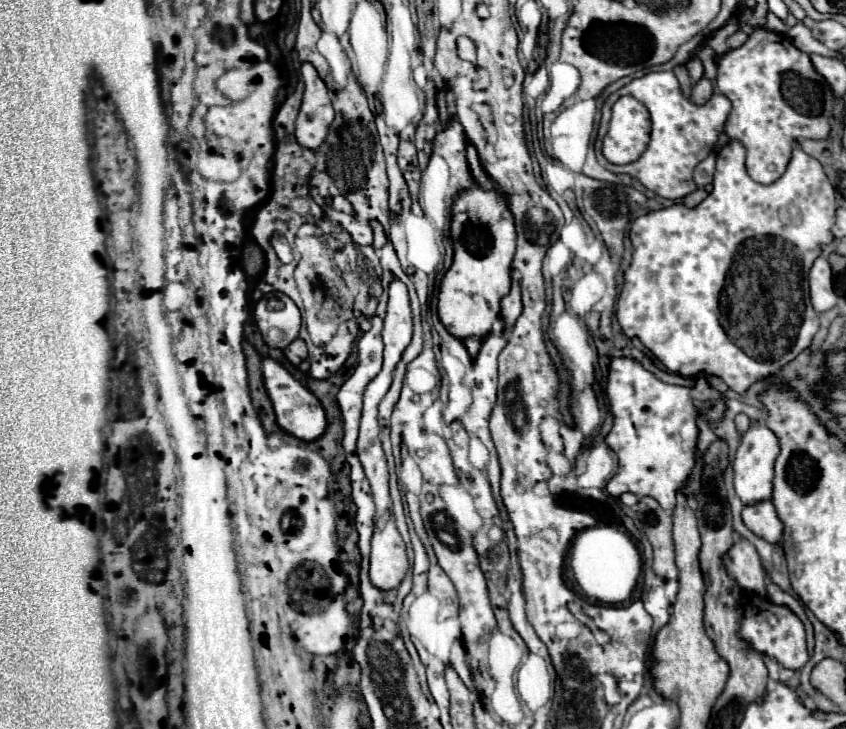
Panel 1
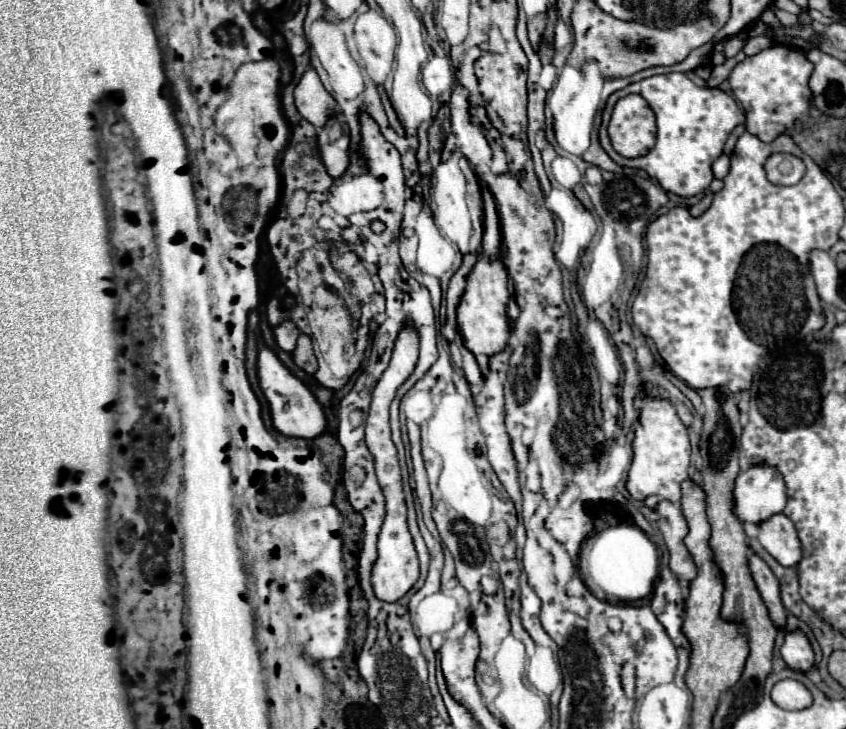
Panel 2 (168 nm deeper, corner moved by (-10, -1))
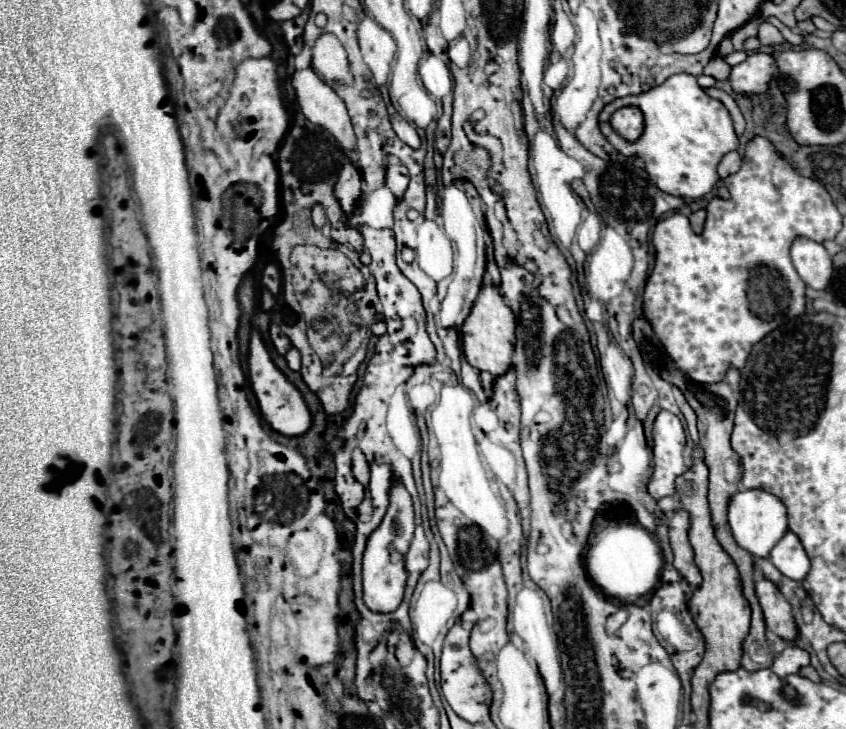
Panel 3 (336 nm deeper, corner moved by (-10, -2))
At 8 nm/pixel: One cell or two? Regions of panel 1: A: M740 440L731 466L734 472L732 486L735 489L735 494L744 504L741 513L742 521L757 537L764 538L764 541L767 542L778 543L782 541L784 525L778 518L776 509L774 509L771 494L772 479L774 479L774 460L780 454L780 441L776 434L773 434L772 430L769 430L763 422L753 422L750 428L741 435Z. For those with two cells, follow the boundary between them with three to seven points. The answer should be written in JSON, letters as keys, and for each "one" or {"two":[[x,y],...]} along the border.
{"A":{"two":[[770,499],[767,498],[754,504],[744,505]]}}

